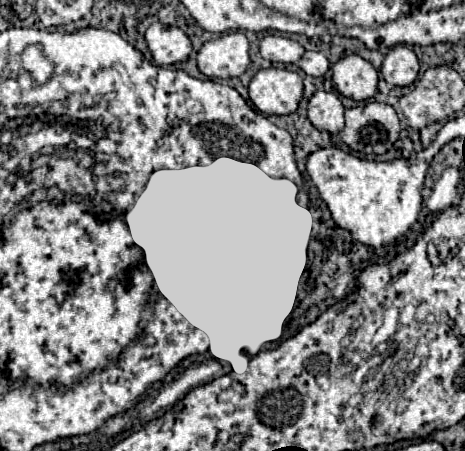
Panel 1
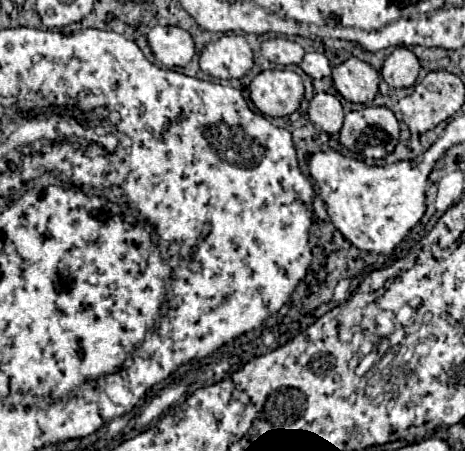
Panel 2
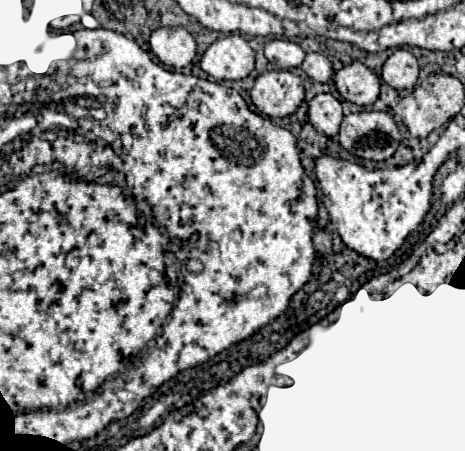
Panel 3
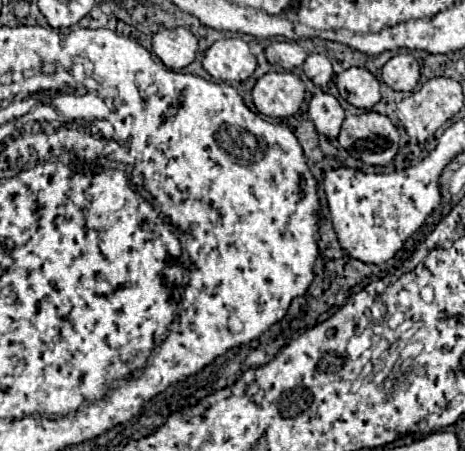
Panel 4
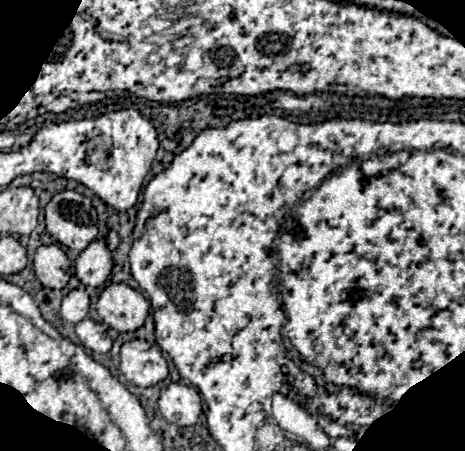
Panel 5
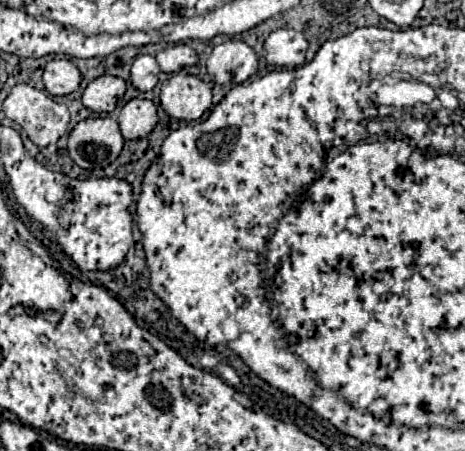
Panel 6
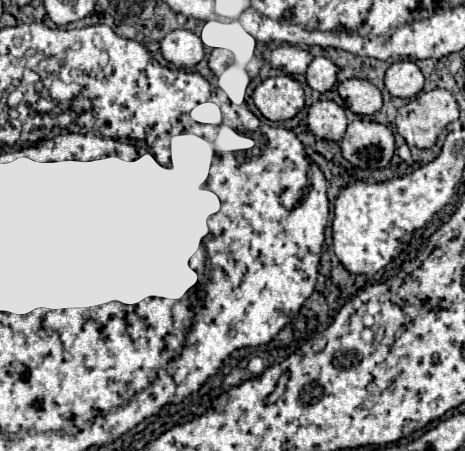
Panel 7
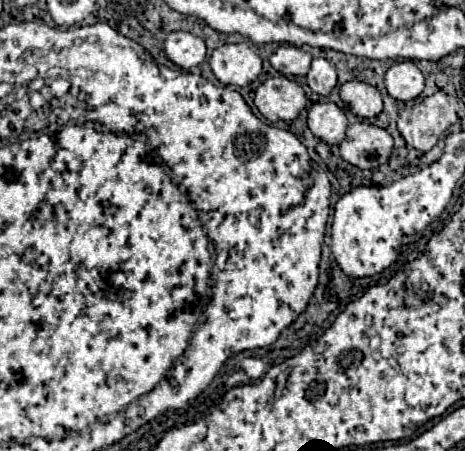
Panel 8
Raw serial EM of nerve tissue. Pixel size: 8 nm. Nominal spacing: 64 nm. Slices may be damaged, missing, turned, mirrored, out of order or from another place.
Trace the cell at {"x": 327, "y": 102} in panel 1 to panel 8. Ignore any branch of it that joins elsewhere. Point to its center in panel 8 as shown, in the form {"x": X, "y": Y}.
{"x": 327, "y": 123}

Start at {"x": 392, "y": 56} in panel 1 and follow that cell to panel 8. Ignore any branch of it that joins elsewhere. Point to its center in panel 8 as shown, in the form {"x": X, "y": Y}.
{"x": 405, "y": 82}

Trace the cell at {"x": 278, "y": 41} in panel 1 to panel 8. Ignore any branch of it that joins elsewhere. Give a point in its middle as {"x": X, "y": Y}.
{"x": 290, "y": 61}

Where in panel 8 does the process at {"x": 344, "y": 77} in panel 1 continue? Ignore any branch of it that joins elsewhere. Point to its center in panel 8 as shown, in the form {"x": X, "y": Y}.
{"x": 363, "y": 100}

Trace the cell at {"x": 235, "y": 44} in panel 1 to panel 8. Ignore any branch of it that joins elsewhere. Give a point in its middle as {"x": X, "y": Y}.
{"x": 238, "y": 66}

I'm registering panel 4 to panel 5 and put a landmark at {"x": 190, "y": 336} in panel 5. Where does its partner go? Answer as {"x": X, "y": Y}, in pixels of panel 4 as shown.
{"x": 206, "y": 110}

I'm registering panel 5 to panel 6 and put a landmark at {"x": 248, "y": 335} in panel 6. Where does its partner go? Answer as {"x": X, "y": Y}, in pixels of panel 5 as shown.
{"x": 307, "y": 144}

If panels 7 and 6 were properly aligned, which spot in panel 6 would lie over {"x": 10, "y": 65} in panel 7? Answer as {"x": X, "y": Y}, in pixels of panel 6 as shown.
{"x": 454, "y": 65}

